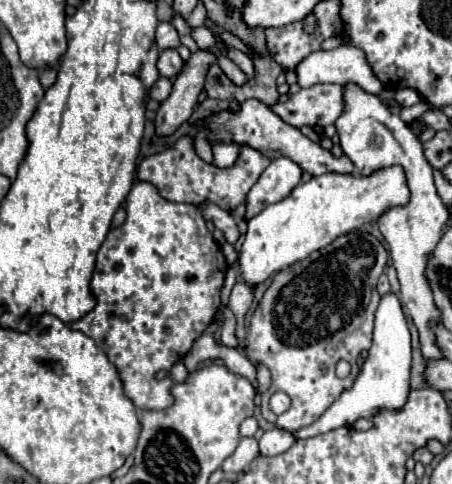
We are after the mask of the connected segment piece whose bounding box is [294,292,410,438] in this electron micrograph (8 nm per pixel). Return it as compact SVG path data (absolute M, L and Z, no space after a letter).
M388 292L386 296L382 296L376 312L372 348L368 350L368 358L364 360L352 388L344 390L324 412L324 416L320 416L316 424L300 428L298 432L294 432L294 436L310 438L340 426L352 426L360 418L374 418L382 410L400 410L404 408L408 394L410 394L410 332L398 296L394 292Z

